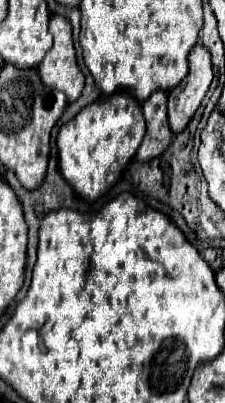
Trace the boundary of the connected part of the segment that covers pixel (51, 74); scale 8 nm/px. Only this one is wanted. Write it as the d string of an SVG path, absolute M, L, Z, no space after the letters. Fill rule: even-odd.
M50 16L50 34L54 36L54 46L50 48L50 52L46 54L46 58L40 62L38 66L38 74L42 68L42 84L50 86L50 88L58 88L62 90L70 102L76 102L78 96L82 94L84 88L84 74L80 72L78 64L76 64L76 52L74 52L74 40L72 40L72 26L64 16Z

